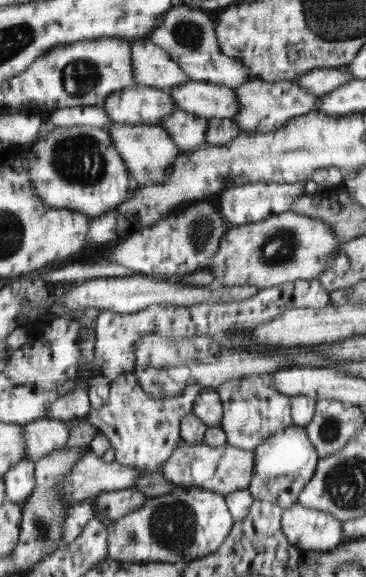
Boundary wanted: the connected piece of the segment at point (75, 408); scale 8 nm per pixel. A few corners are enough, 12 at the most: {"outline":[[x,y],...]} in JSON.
{"outline":[[88,381],[50,404],[45,417],[72,421],[91,407]]}

